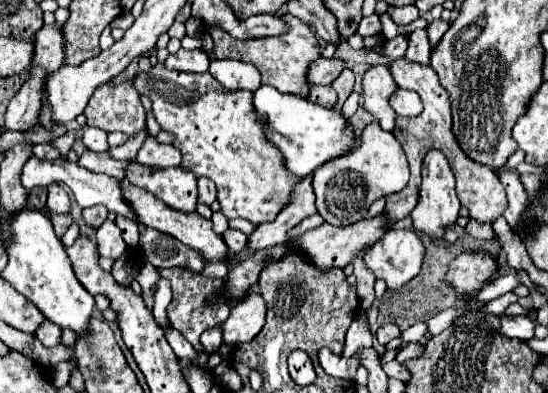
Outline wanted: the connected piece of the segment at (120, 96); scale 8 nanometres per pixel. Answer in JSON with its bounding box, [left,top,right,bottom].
[84,80,146,136]

